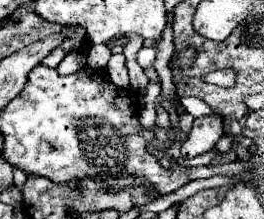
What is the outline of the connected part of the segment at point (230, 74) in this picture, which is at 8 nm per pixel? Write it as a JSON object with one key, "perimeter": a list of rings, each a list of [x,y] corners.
{"perimeter":[[[222,69],[222,71],[214,71],[214,73],[208,73],[206,75],[206,81],[208,83],[216,83],[216,85],[222,85],[222,87],[232,87],[236,83],[236,71],[234,69]]]}

